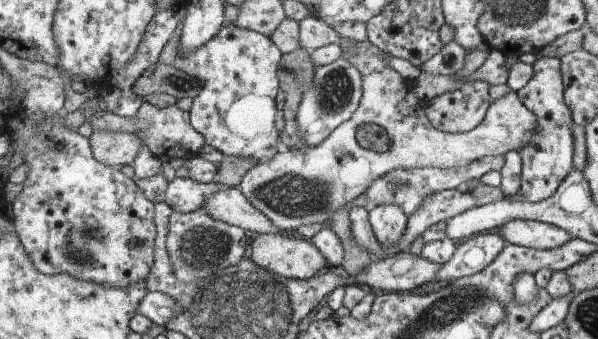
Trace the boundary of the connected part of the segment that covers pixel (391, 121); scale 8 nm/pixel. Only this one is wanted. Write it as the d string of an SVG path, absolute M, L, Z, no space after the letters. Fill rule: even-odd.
M368 40L356 43L356 49L353 52L343 50L342 58L353 63L362 74L361 105L355 111L354 117L342 123L325 142L321 142L318 146L290 149L285 153L279 152L279 155L274 155L269 160L259 161L247 171L237 186L243 195L271 220L271 223L278 225L282 233L296 234L298 229L307 225L327 226L334 218L335 211L341 210L347 203L365 194L375 179L383 177L395 168L467 167L469 163L477 162L478 159L486 156L504 156L508 151L520 151L531 143L538 129L537 116L522 102L521 97L516 92L504 90L499 98L493 99L483 121L475 129L454 134L440 132L429 123L421 107L417 109L409 105L411 89L407 87L401 73L389 65L389 61L375 45L371 45Z

